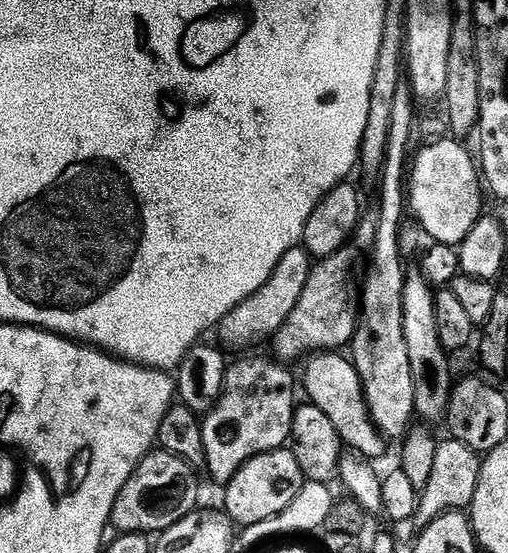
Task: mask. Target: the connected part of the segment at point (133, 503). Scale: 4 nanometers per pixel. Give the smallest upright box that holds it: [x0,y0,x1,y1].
[110,450,201,534]

